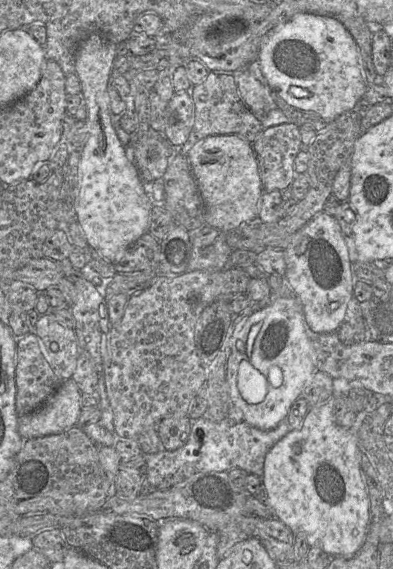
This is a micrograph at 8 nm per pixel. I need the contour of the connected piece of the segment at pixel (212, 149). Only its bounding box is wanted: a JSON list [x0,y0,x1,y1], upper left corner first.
[187,135,263,233]

